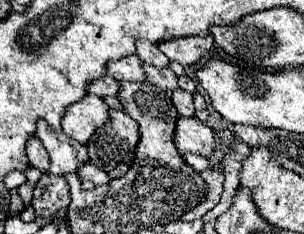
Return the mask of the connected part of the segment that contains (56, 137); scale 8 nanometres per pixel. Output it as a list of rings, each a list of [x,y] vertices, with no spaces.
[[[43,120],[37,122],[37,138],[43,142],[51,158],[51,174],[77,174],[77,170],[89,162],[89,154],[83,144],[73,142],[65,134],[55,134]]]

